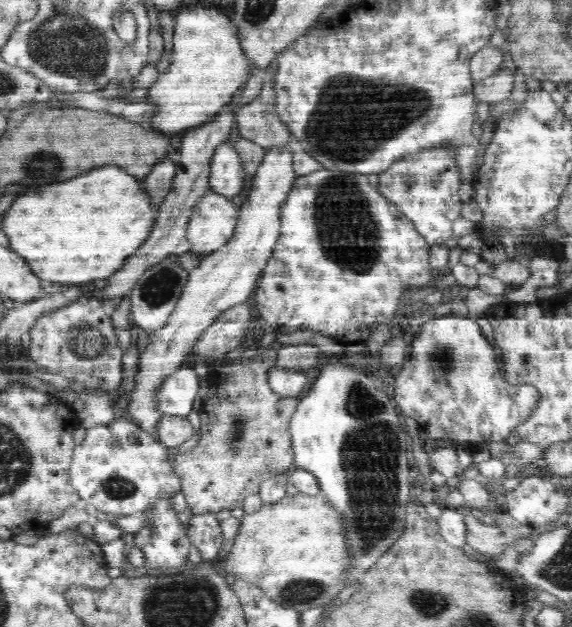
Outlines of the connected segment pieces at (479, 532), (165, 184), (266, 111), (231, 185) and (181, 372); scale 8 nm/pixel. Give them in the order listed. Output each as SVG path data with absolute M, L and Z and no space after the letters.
M468 509L462 510L467 526L466 542L478 552L489 556L494 562L515 540L529 537L533 533L532 526L523 525L516 520L508 520L508 528L503 526L486 526L479 514Z
M164 158L154 164L152 172L144 178L144 188L153 206L158 207L164 202L166 195L172 189L177 164L172 159Z
M274 59L262 73L264 77L260 95L236 112L235 121L242 139L248 139L265 149L284 146L293 139L292 133L280 120L275 109L275 92L272 78L278 72L278 61Z
M226 141L215 150L211 160L209 179L209 191L230 199L242 192L246 182L246 172L234 144Z
M192 360L173 372L157 391L157 408L163 416L186 417L193 410L200 388L200 376L194 371Z

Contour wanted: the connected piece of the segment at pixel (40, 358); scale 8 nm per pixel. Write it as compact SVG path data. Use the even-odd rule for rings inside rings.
M86 294L76 298L72 304L56 308L52 312L46 312L40 316L29 329L31 336L30 345L24 345L18 340L15 345L7 347L12 356L8 356L8 361L16 358L24 360L34 360L37 365L44 366L48 372L59 374L67 379L72 379L78 383L79 389L93 394L114 395L123 382L122 378L122 358L124 351L117 343L117 330L112 325L111 317L104 313L103 302L96 294Z

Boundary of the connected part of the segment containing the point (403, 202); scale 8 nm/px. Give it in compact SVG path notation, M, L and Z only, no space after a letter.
M436 146L432 150L408 154L378 174L377 190L414 223L416 230L430 246L447 245L455 238L453 222L461 216L463 202L458 197L462 180L456 157L455 150L447 146Z

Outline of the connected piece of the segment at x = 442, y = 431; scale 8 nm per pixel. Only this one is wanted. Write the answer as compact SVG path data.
M462 311L462 314L460 314L460 312L454 314L436 314L435 317L422 324L422 326L420 326L420 333L417 337L414 337L410 344L407 359L403 363L400 373L396 375L393 380L386 382L386 386L389 390L390 386L394 388L394 390L390 390L391 396L394 396L392 399L405 420L416 422L416 426L418 426L424 434L428 434L430 438L448 438L454 445L463 447L471 453L488 449L487 445L490 442L506 441L510 434L515 434L515 430L520 424L524 424L524 422L532 416L532 412L536 412L536 408L538 408L538 404L540 404L540 393L535 389L529 388L523 391L504 381L497 349L488 343L478 323L476 323L475 320L470 320L465 314L465 311Z

